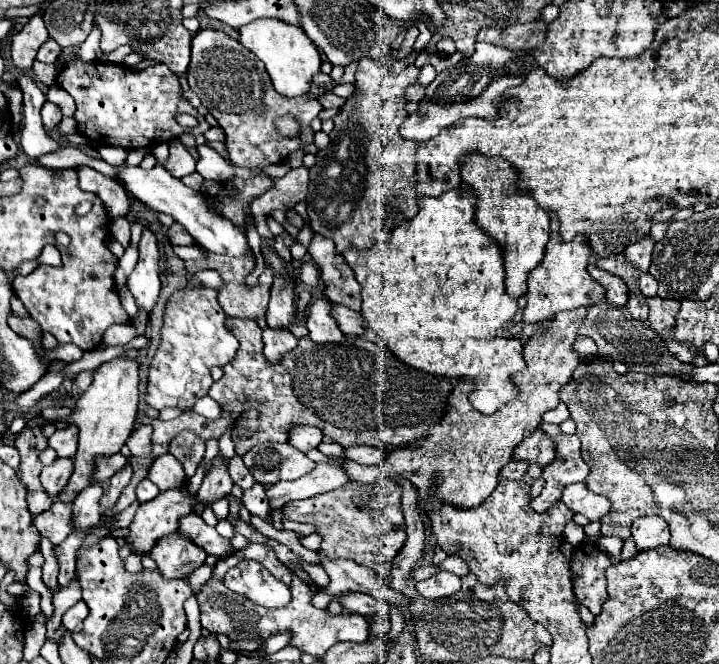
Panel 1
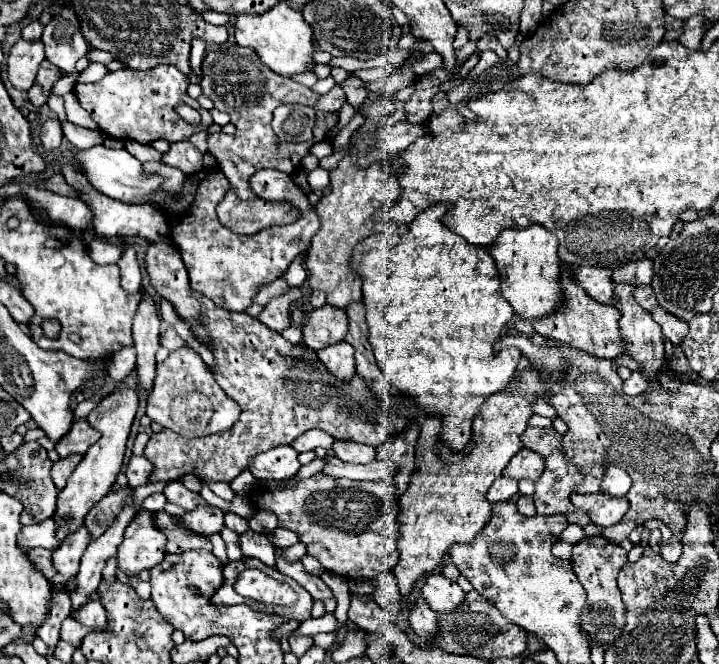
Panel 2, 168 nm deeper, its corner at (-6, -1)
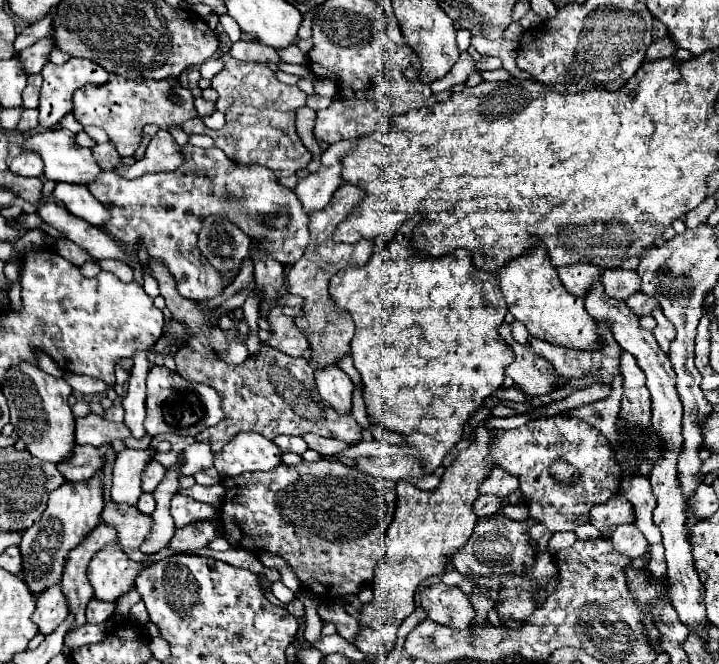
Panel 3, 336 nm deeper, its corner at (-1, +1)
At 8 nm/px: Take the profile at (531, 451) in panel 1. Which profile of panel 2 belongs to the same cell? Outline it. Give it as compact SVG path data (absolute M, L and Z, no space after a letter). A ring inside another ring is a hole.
M522 449L518 451L508 467L504 469L504 475L514 477L514 479L538 479L544 473L544 457L538 455L532 449Z

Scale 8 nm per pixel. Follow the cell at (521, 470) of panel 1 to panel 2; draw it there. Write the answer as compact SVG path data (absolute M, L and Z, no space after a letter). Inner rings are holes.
M498 477L492 487L488 489L488 499L494 503L494 501L504 501L504 499L510 499L514 497L518 491L518 481L512 479L512 477Z

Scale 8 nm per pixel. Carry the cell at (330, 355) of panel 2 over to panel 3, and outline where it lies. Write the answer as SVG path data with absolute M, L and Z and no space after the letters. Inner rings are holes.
M335 365L335 369L323 369L323 373L315 373L317 391L321 399L331 405L337 413L351 413L351 393L353 381Z

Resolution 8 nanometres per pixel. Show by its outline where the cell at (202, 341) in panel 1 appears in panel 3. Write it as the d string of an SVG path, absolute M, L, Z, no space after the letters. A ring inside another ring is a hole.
M151 367L147 377L147 417L145 431L155 437L161 433L177 433L177 435L197 435L203 429L217 425L223 419L223 411L219 405L219 395L207 385L189 385L183 377L173 375L167 367Z

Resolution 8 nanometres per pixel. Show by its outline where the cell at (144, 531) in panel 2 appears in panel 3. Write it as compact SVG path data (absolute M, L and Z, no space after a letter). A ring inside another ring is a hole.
M111 543L103 553L95 553L87 567L87 579L93 587L93 599L117 601L127 593L139 575L141 565L127 559L119 543Z

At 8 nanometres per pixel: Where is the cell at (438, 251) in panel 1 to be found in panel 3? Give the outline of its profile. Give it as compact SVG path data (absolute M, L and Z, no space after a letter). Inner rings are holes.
M415 221L403 223L399 233L395 235L395 239L387 245L387 249L383 249L381 253L375 253L371 257L371 261L365 263L363 267L355 267L355 269L347 267L347 269L341 269L337 275L333 275L333 279L329 283L329 295L335 303L335 307L349 313L355 323L355 335L351 339L351 359L353 359L353 365L357 367L357 371L361 373L361 381L365 387L363 399L365 399L367 415L375 417L387 431L399 433L407 441L409 447L415 447L423 457L423 473L433 473L443 463L445 455L463 439L463 429L465 429L465 423L469 421L469 417L503 383L505 367L511 363L511 347L497 333L499 323L503 323L503 319L507 315L507 305L505 305L505 299L499 289L499 279L487 277L487 273L479 273L479 269L475 269L475 265L471 265L471 253L467 253L465 249L457 249L455 253L441 257L441 259L419 257L419 253L409 247L413 227L415 227Z

